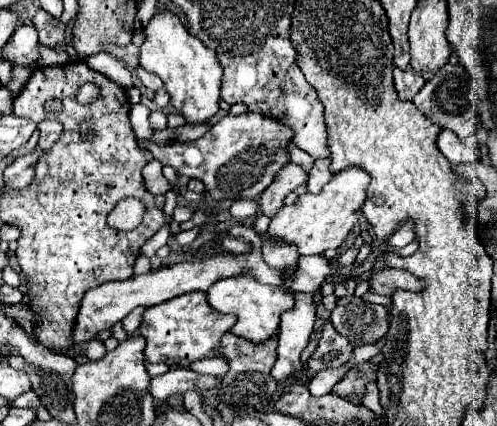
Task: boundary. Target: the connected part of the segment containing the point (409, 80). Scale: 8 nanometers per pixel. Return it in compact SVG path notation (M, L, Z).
M395 68L395 90L401 100L413 100L413 96L423 88L423 78L415 74L415 70L399 70Z

